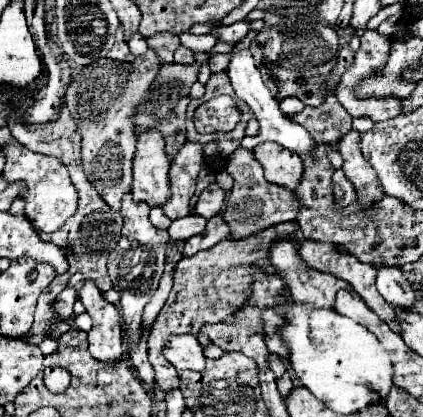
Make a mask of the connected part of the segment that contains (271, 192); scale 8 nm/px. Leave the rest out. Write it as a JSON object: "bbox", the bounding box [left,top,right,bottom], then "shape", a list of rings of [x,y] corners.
{"bbox":[223,148,301,240],"shape":[[[237,148],[237,152],[233,152],[233,156],[229,156],[225,170],[233,178],[233,190],[227,198],[227,208],[223,212],[223,220],[229,224],[233,240],[243,240],[265,228],[295,220],[299,206],[301,206],[299,200],[293,196],[293,192],[289,188],[281,188],[281,186],[269,184],[265,180],[263,172],[261,172],[261,164],[257,164],[257,160],[253,160],[253,152],[249,152],[245,148]]]}

